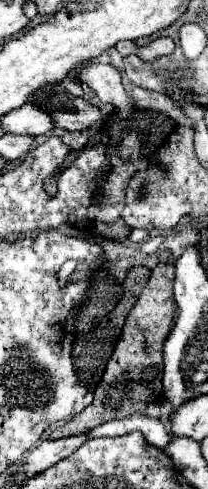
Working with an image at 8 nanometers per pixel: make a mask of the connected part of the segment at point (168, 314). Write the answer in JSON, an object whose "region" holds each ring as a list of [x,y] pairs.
{"region":[[[161,263],[153,269],[145,289],[141,291],[135,307],[131,309],[131,313],[125,321],[123,337],[107,363],[103,379],[95,387],[93,403],[87,409],[83,409],[79,415],[75,415],[69,423],[55,429],[49,435],[49,439],[61,439],[61,437],[67,437],[73,433],[89,431],[101,423],[111,421],[111,419],[125,419],[137,411],[145,411],[149,401],[155,401],[161,397],[161,391],[163,391],[161,389],[163,343],[177,319],[177,303],[173,299],[173,279],[175,279],[173,263]]]}

